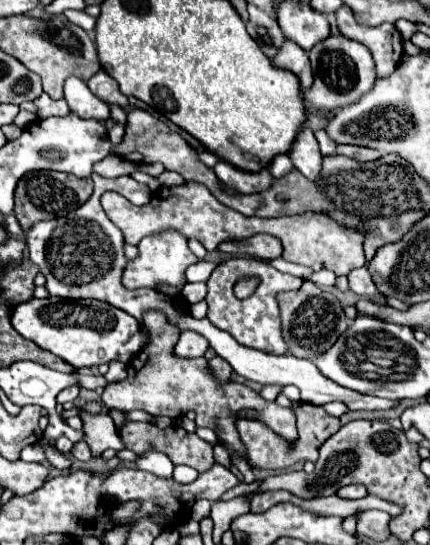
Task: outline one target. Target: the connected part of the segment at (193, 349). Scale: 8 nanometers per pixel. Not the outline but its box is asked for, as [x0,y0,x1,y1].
[175,332,209,358]

